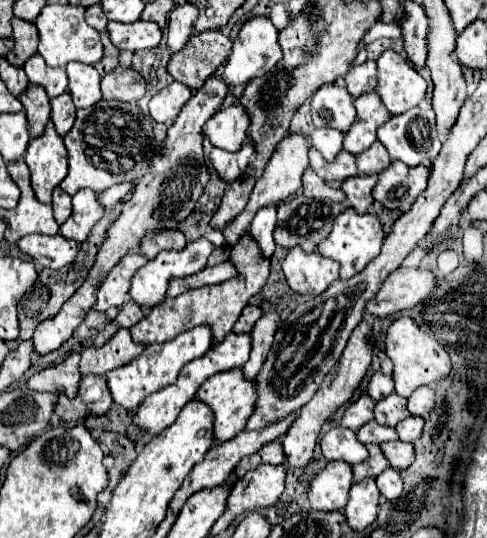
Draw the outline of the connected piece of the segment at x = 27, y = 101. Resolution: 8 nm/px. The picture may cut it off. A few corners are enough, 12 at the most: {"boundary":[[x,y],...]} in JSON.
{"boundary":[[29,85],[19,97],[31,137],[41,137],[51,113],[45,89]]}

